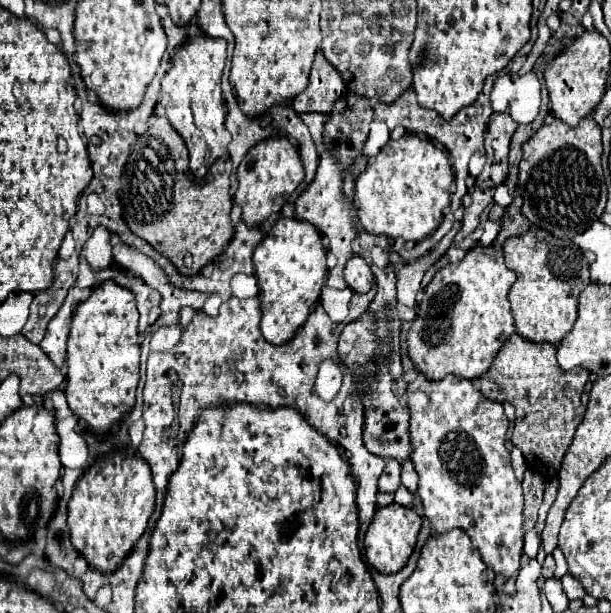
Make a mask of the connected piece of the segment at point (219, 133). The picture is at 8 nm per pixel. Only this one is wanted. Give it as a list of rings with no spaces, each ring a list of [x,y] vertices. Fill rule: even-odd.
[[[207,34],[187,40],[175,54],[169,72],[161,80],[161,104],[173,128],[183,136],[189,148],[189,170],[201,180],[209,166],[227,152],[231,134],[225,128],[225,100],[221,94],[221,76],[225,68],[227,40]]]

